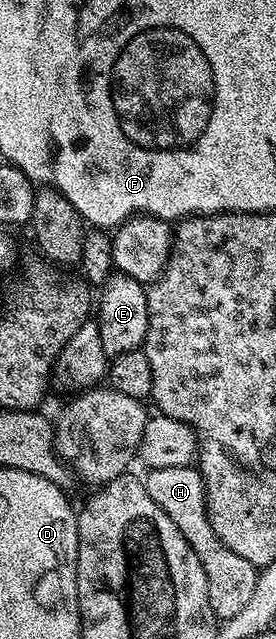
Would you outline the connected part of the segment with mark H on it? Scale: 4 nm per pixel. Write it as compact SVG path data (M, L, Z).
M196 466L188 467L168 467L159 469L158 467L146 470L143 475L143 482L147 493L151 493L151 501L175 521L179 533L187 537L191 549L199 557L199 565L203 565L203 573L207 573L207 593L211 601L211 609L216 613L218 620L224 621L235 617L235 613L251 601L251 593L255 593L255 581L259 571L251 565L251 561L243 561L239 553L231 553L223 541L211 527L209 520L209 506L205 503L205 482Z

